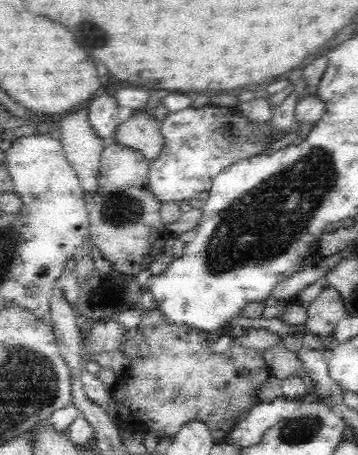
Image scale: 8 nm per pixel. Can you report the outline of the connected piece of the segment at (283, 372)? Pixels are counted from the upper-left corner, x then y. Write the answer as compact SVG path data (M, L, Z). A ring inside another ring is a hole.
M281 338L277 345L261 350L260 354L269 367L271 375L283 380L292 377L301 378L309 393L309 399L325 404L334 410L336 403L328 395L320 395L320 391L307 371L301 352L289 351Z

